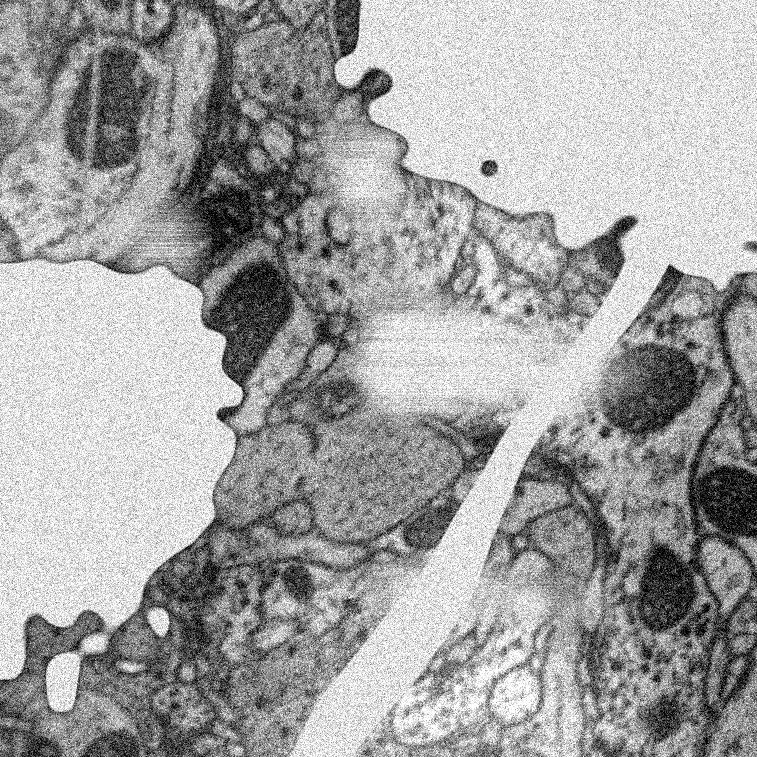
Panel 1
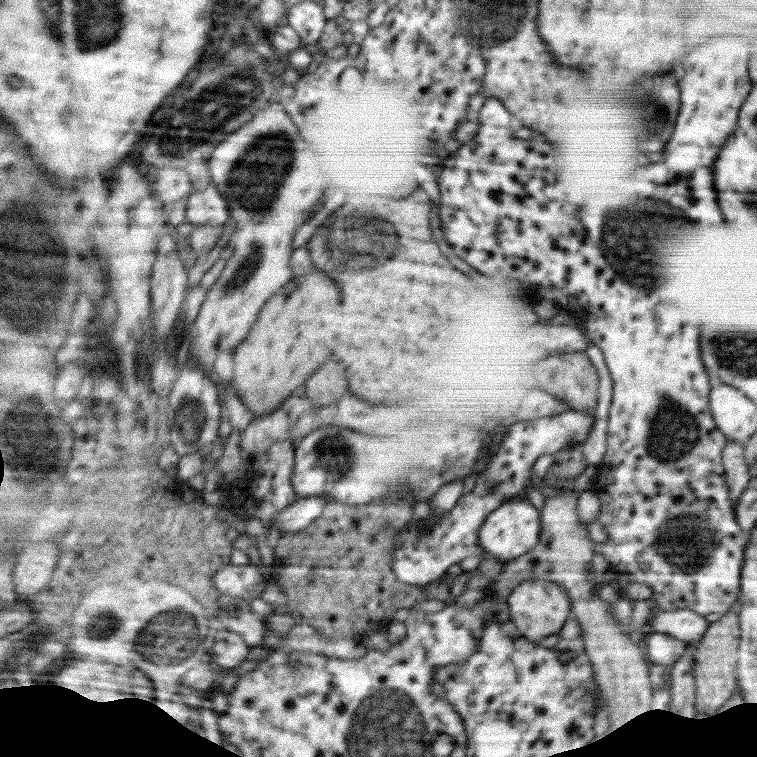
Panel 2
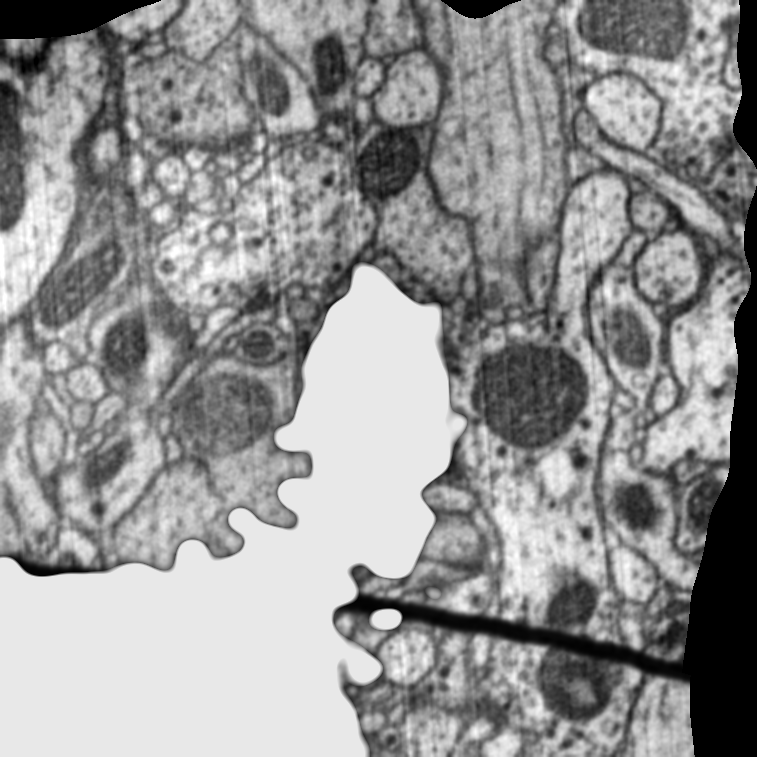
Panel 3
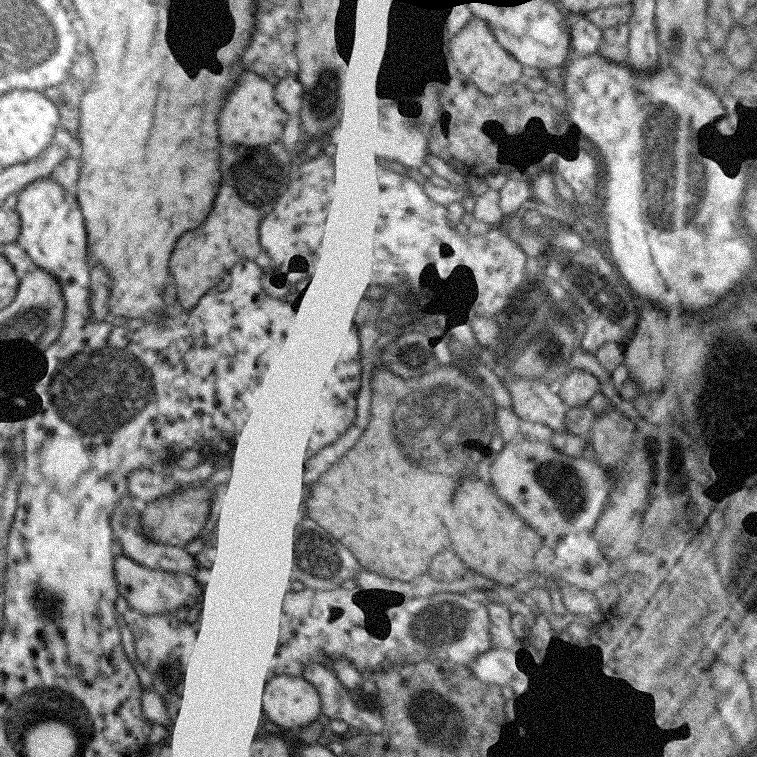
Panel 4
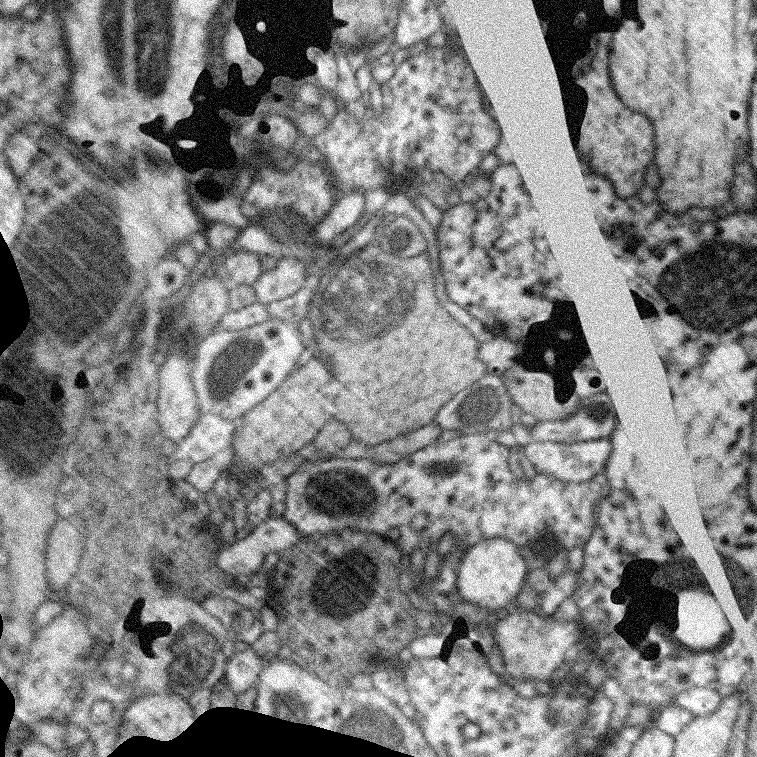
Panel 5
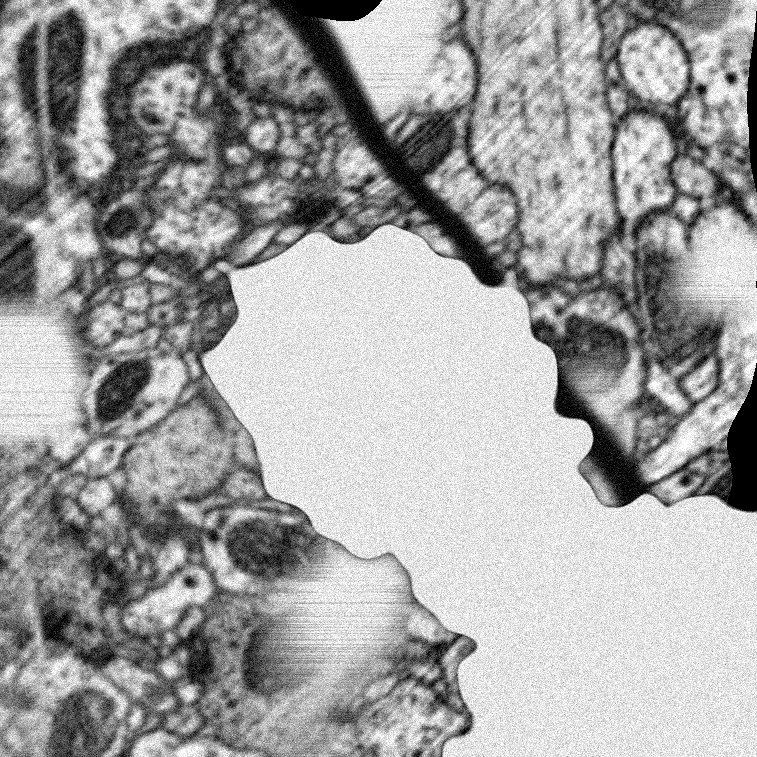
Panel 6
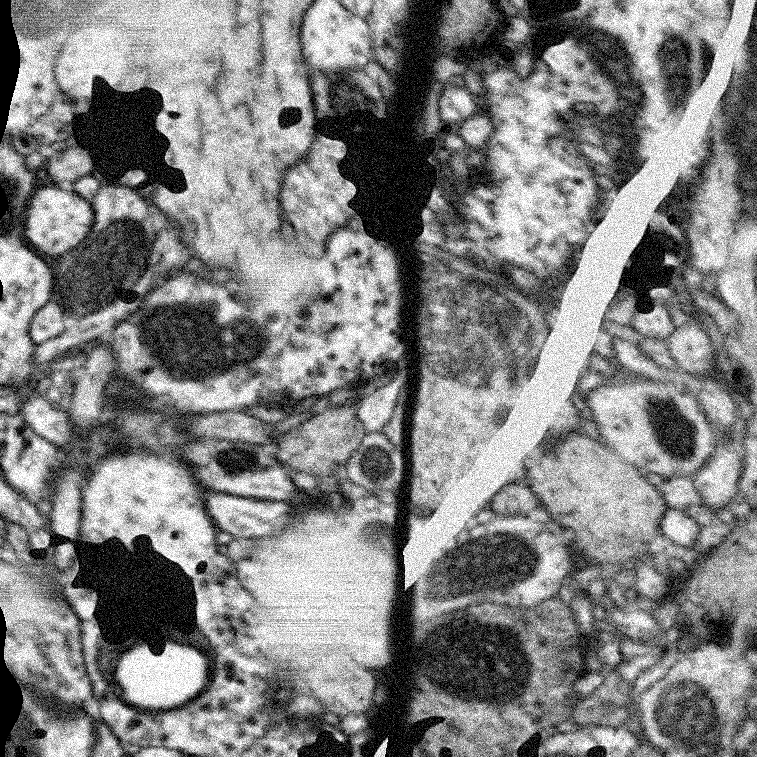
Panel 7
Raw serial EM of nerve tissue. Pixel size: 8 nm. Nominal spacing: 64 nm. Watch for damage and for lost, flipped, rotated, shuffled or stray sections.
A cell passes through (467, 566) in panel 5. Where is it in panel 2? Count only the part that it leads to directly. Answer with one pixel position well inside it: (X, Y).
(515, 528)

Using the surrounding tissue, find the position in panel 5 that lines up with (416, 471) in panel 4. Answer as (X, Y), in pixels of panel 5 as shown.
(382, 336)

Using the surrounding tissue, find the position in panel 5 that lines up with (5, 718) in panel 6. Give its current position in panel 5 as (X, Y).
(128, 653)

